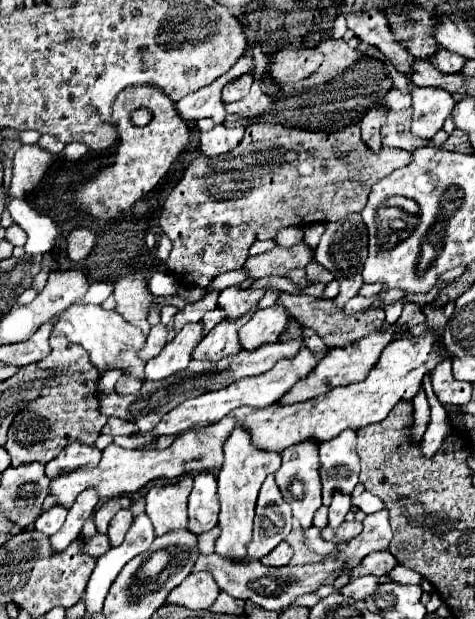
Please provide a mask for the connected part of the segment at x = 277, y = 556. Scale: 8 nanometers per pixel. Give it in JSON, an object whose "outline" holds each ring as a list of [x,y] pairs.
{"outline":[[[280,542],[270,554],[266,554],[260,562],[264,564],[264,566],[284,566],[284,564],[288,564],[290,562],[290,558],[292,558],[292,548],[286,544],[286,542]]]}

